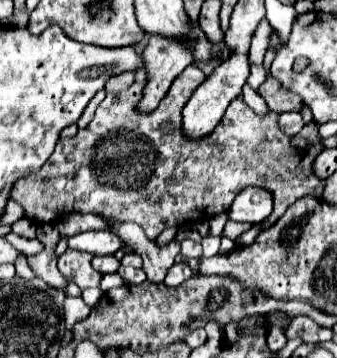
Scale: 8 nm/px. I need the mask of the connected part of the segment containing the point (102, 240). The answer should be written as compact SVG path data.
M81 232L67 238L67 244L73 250L85 250L91 254L115 254L119 248L125 246L123 240L109 232Z

